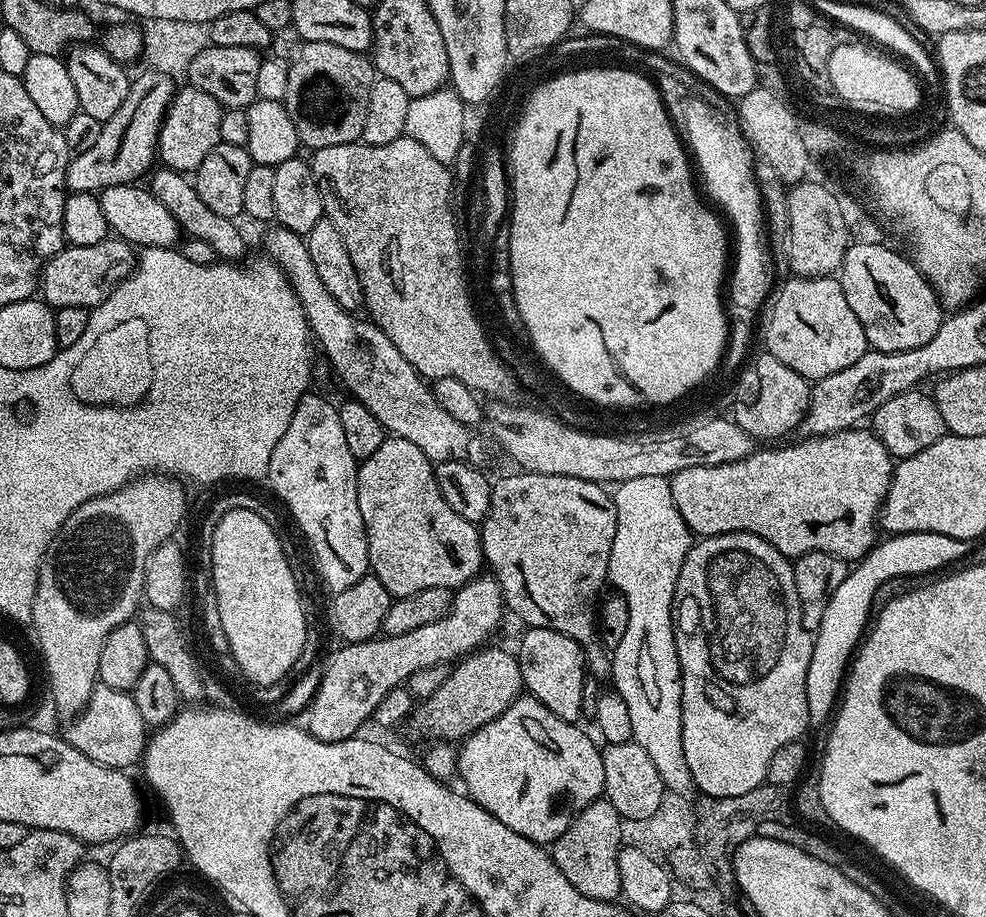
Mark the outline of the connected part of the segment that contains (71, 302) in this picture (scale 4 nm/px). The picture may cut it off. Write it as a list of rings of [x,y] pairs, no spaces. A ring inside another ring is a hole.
[[[109,238],[94,246],[65,246],[49,258],[40,271],[39,295],[53,310],[62,306],[94,309],[132,273],[137,259],[133,245],[119,238]]]

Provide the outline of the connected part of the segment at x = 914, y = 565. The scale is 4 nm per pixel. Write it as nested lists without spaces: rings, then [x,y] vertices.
[[[902,532],[889,535],[884,539],[881,539],[864,555],[864,559],[849,571],[848,577],[842,582],[842,586],[838,586],[838,590],[834,590],[834,598],[830,598],[830,603],[826,605],[826,614],[822,614],[822,626],[814,633],[810,670],[806,670],[806,706],[808,707],[809,725],[816,726],[816,724],[824,723],[824,725],[827,725],[838,701],[841,699],[842,685],[846,679],[850,661],[853,659],[854,653],[866,632],[866,628],[863,628],[860,624],[866,623],[865,625],[867,625],[873,615],[872,599],[874,598],[874,590],[878,590],[878,586],[882,586],[882,582],[886,582],[890,578],[898,578],[899,576],[924,578],[927,572],[937,571],[936,573],[939,573],[944,570],[939,570],[939,568],[944,568],[947,564],[962,559],[970,548],[967,540],[950,538],[946,534],[934,534],[933,532]]]

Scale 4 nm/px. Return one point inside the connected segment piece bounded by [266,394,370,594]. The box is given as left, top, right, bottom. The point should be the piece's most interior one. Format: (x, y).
(312, 471)

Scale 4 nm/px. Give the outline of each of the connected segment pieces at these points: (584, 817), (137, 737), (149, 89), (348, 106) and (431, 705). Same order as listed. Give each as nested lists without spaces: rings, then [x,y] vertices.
[[[607,798],[590,802],[586,810],[582,810],[570,822],[570,826],[550,846],[553,862],[566,874],[566,882],[578,890],[578,894],[586,894],[586,898],[615,901],[620,896],[620,878],[618,876],[618,854],[625,839],[621,824],[622,818],[618,810]]]
[[[100,684],[90,694],[86,707],[75,713],[73,720],[76,721],[69,726],[66,733],[67,742],[91,761],[121,770],[131,769],[131,764],[139,765],[143,761],[150,729],[144,723],[142,714],[138,714],[138,706],[134,706],[131,691],[114,690]]]
[[[145,70],[132,80],[130,90],[122,106],[118,106],[114,118],[103,121],[102,134],[94,141],[90,150],[75,153],[66,166],[64,187],[69,193],[91,192],[98,194],[110,186],[137,183],[153,171],[158,160],[156,143],[164,116],[172,105],[172,97],[178,91],[173,77],[164,70]]]
[[[305,42],[292,61],[287,79],[284,108],[298,130],[305,149],[354,144],[360,140],[366,110],[370,103],[370,86],[378,73],[369,57],[362,52],[346,50],[330,42]]]
[[[484,646],[479,650],[463,657],[449,671],[448,677],[435,690],[430,697],[421,699],[415,705],[410,717],[410,724],[416,727],[420,736],[433,736],[436,742],[460,742],[471,732],[477,732],[482,726],[486,726],[491,720],[496,720],[514,703],[525,691],[520,661],[515,651],[507,652],[504,648],[492,648]]]

